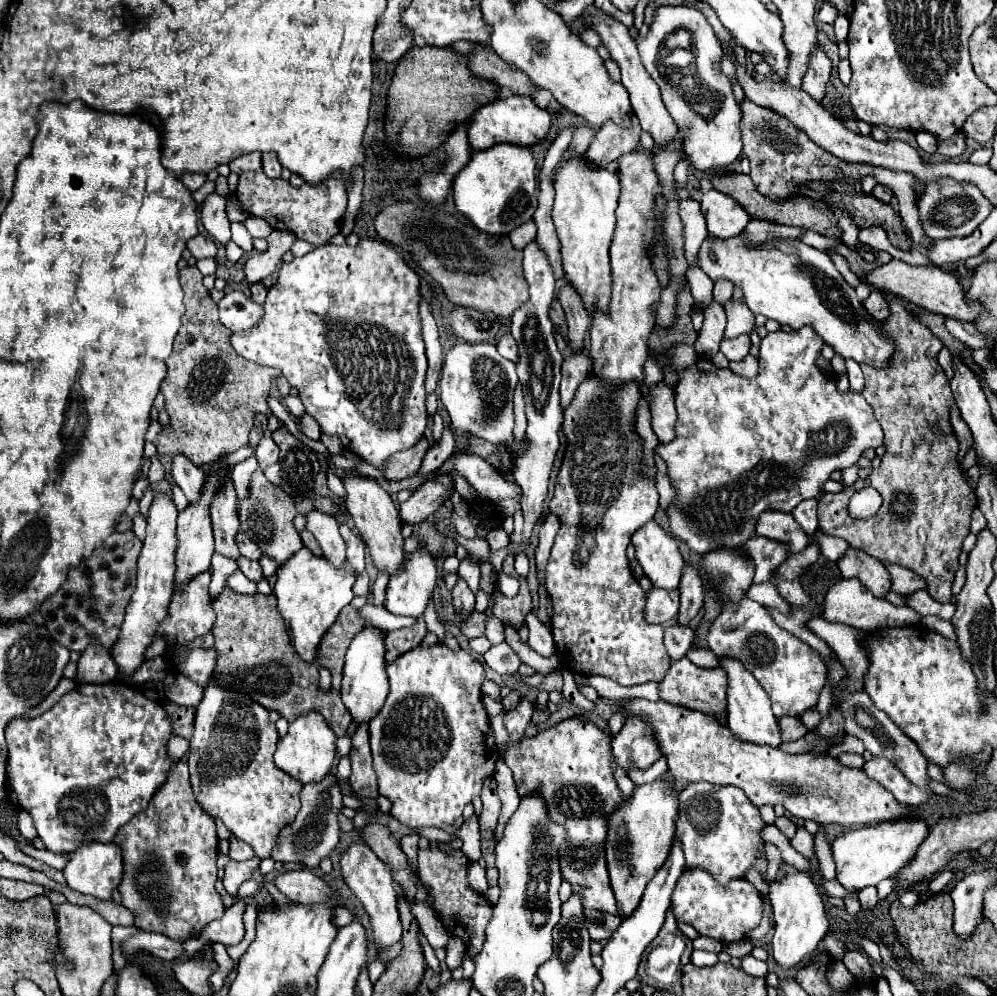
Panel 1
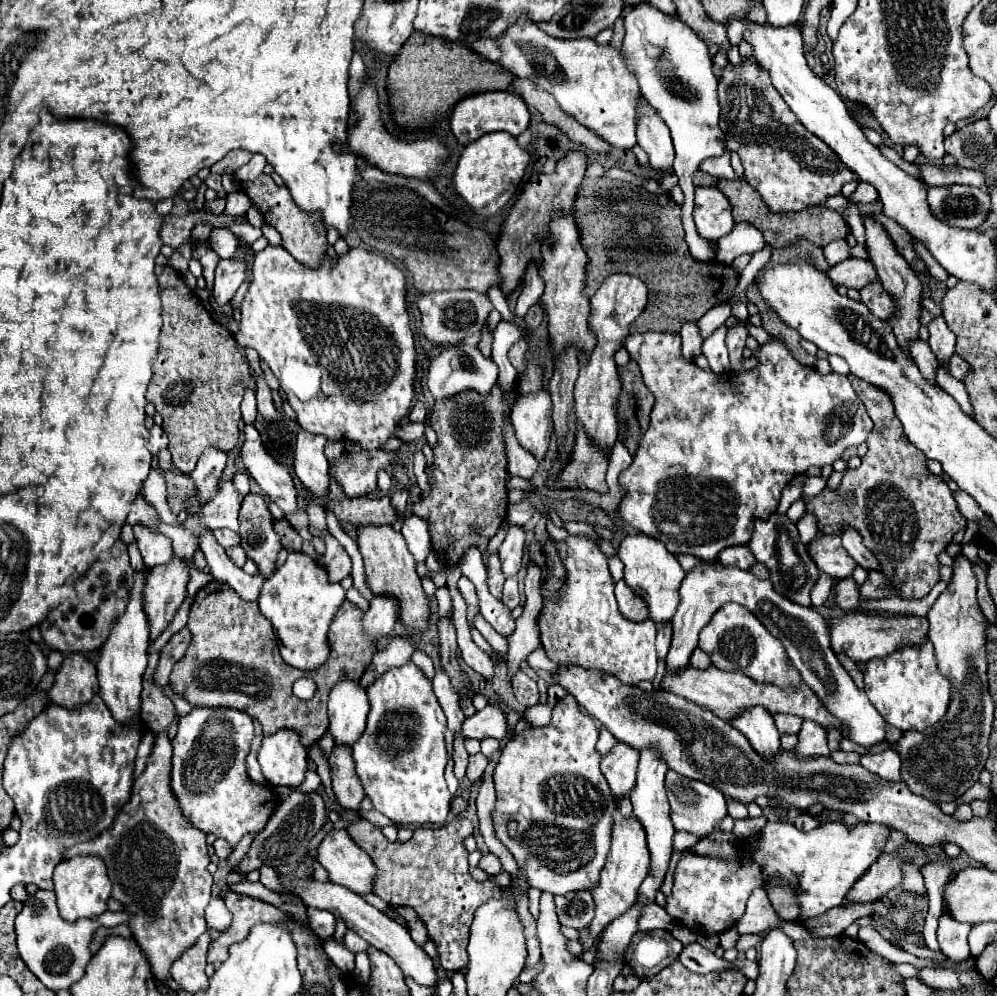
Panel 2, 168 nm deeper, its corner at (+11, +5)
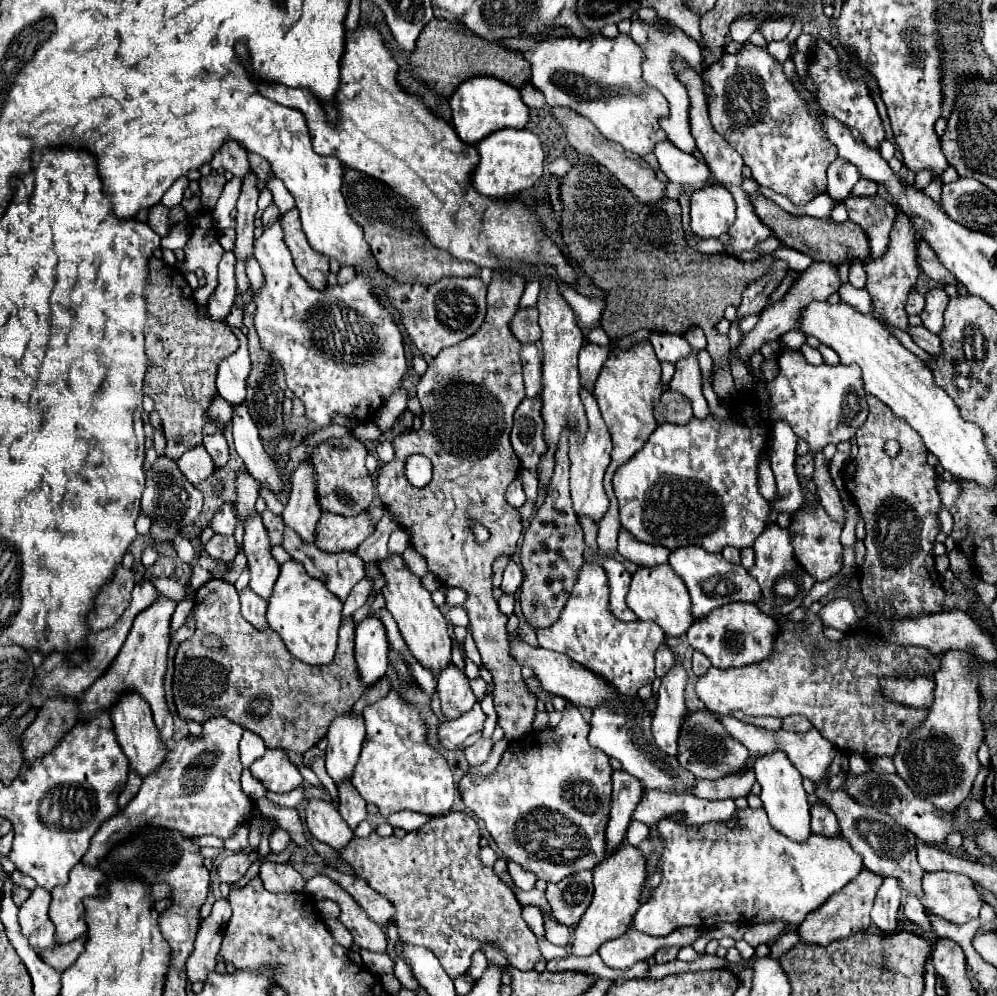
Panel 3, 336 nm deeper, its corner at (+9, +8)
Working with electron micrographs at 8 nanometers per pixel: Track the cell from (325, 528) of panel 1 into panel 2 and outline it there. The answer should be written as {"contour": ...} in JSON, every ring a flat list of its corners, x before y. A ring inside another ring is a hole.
{"contour":[[254,425,244,427,244,437,246,441,242,445,242,461,248,473,256,479,270,501,274,501,286,515,296,513,298,493,292,483,292,473,266,453,260,441,260,433,254,429]]}

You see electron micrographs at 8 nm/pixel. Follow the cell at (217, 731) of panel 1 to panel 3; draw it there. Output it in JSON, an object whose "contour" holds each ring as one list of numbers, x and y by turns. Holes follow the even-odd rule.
{"contour":[[222,716,206,720,202,730,204,732,200,738,188,736,172,744,168,764,164,764,156,776,144,778,134,800,116,816,112,816,112,820,104,822,92,836,82,864,98,868,116,846,146,826,176,830,186,838,196,838,202,834,230,838,236,826,250,822,254,802,240,790,242,764,238,756,238,742,244,730]]}

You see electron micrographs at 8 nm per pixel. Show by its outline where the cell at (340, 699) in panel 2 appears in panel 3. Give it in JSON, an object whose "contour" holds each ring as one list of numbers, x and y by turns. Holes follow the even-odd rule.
{"contour":[[352,712,338,716,328,730,326,748,326,770,334,784,352,778,354,766,360,756,364,742,364,720,362,716,352,716]]}

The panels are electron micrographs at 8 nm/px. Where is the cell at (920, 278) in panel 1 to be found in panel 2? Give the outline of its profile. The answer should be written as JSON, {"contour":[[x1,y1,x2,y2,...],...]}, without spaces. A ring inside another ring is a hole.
{"contour":[[848,257,846,261,834,265,828,271,828,275,834,285,846,285,846,287,854,287,854,289,862,289,866,283,878,281,878,273,876,273,876,267,872,265,872,261,856,259,856,257]]}

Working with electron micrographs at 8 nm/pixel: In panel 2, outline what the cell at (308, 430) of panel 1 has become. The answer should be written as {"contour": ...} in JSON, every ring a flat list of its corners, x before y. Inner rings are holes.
{"contour":[[298,431,294,473,316,497,322,497,328,489,328,459,324,457,324,445,326,439,322,439,322,435]]}

